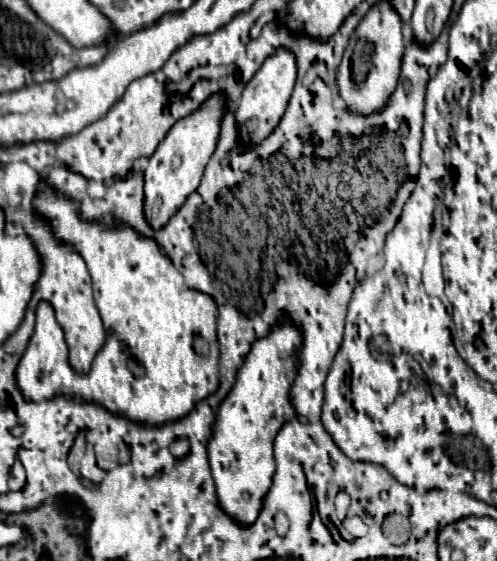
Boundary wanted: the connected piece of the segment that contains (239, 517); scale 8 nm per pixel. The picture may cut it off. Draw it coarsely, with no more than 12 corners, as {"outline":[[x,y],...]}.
{"outline":[[302,327],[252,343],[216,411],[216,495],[256,523],[276,473],[272,445],[294,415]]}

